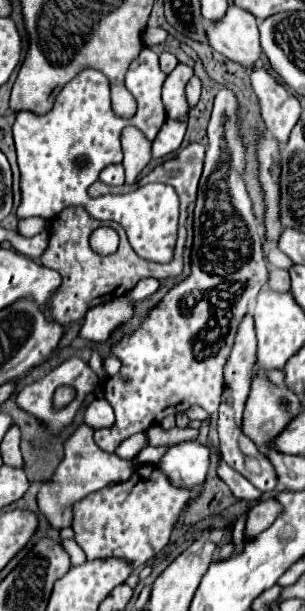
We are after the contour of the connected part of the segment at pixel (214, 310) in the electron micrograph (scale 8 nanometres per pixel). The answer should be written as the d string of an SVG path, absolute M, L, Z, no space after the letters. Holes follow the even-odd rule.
M222 88L216 94L212 118L208 124L208 148L206 148L206 162L204 172L200 178L198 200L194 208L194 246L192 246L192 274L174 286L162 302L150 312L144 320L142 328L128 338L122 338L114 348L112 354L122 360L122 370L118 376L106 380L106 400L112 404L116 412L116 422L110 428L94 430L94 442L104 452L114 452L116 446L154 424L160 424L164 418L164 410L186 412L190 406L198 404L208 414L214 414L220 406L220 394L224 392L224 366L230 358L236 330L250 312L250 302L258 296L262 286L268 282L268 268L266 258L262 252L264 238L258 234L258 224L254 216L252 198L246 190L244 182L244 168L246 168L246 146L240 134L240 118L238 118L238 98L234 90ZM220 192L230 196L230 204L234 210L220 210ZM232 216L240 216L242 220L230 220Z

